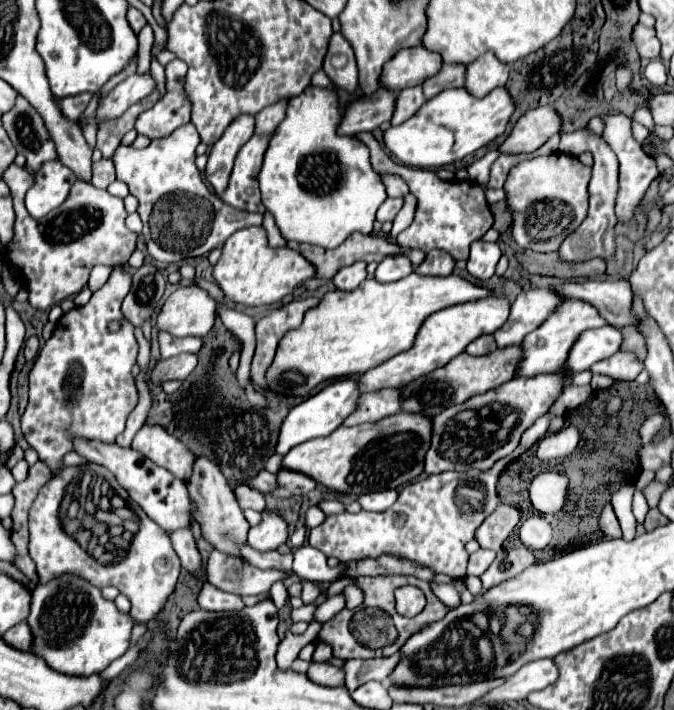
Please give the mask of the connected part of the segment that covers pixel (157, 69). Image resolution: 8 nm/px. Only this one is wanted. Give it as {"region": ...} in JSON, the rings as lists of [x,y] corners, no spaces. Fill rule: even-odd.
{"region":[[[152,58],[152,76],[156,80],[158,90],[160,92],[160,99],[163,98],[163,96],[166,93],[165,89],[165,67],[156,60],[156,58]],[[160,88],[164,88],[164,92],[160,90]]]}

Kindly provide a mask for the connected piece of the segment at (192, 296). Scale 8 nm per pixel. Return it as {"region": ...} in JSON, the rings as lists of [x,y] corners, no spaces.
{"region":[[[198,284],[178,286],[158,314],[158,328],[170,334],[206,336],[216,320],[216,300]]]}

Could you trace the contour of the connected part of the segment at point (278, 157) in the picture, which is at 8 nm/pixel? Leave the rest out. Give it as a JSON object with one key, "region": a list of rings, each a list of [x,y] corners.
{"region":[[[308,86],[300,96],[288,100],[286,116],[270,138],[270,146],[264,154],[264,164],[260,170],[260,192],[262,204],[274,216],[276,226],[280,228],[286,240],[308,242],[322,248],[340,246],[352,232],[370,235],[372,224],[376,220],[378,206],[386,200],[384,184],[380,184],[380,176],[374,172],[368,146],[356,136],[340,136],[338,126],[342,122],[344,110],[340,108],[338,94],[334,88],[318,88]]]}

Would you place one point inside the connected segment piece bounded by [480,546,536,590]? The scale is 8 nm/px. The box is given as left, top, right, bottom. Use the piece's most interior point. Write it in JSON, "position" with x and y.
{"position":[508,563]}

